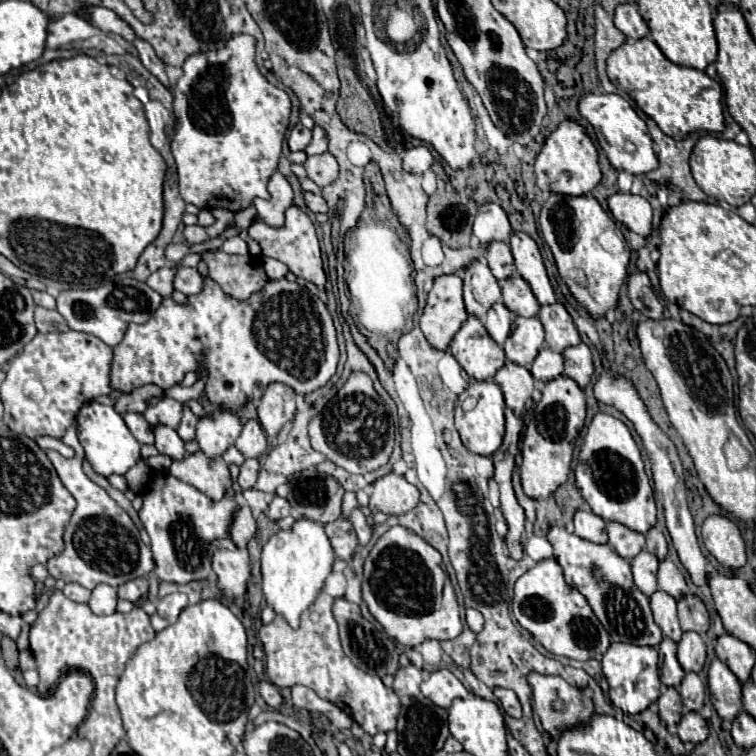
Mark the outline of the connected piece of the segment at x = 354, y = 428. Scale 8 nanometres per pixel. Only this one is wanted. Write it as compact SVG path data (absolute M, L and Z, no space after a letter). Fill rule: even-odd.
M354 371L338 389L334 409L324 409L310 421L312 447L350 473L370 473L386 465L392 455L394 435L396 425L392 413L364 371Z

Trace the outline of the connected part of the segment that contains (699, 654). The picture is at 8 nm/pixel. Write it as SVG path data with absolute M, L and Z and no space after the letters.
M696 631L682 633L682 639L678 643L678 661L684 671L702 671L706 661L706 645Z

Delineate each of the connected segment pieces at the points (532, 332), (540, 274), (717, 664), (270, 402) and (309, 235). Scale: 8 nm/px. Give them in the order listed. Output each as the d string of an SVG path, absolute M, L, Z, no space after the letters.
M516 317L514 329L504 341L504 353L510 361L530 365L538 351L544 347L544 329L538 317Z
M514 231L510 237L510 249L512 249L514 261L516 261L518 275L530 283L538 303L542 303L542 305L554 303L556 295L554 295L554 289L546 275L544 261L542 261L536 241L524 231Z
M712 659L708 669L710 701L722 719L734 719L742 711L740 681L720 659Z
M270 383L258 403L258 421L268 435L278 435L296 411L296 393L284 383Z
M290 205L286 209L286 223L282 227L270 227L266 225L260 217L252 221L248 227L248 235L262 247L264 257L274 257L282 263L288 265L288 269L298 277L308 283L312 283L316 289L324 289L326 285L326 275L324 275L324 265L322 265L322 253L320 253L320 243L316 237L316 229L310 221L310 217L296 205Z

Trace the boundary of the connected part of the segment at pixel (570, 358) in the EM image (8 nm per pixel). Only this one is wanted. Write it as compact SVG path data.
M584 343L564 349L564 375L566 377L574 379L580 387L586 387L592 373L594 373L592 353Z

